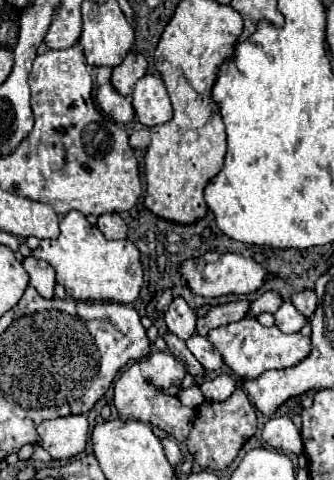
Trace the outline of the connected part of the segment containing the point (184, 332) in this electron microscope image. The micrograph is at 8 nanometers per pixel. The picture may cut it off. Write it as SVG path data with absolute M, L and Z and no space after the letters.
M175 297L169 309L165 311L167 329L183 341L195 333L195 319L197 319L195 311L181 297Z

